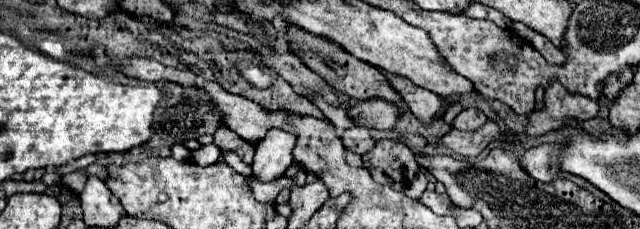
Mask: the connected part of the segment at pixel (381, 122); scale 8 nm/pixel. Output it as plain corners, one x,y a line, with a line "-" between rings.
369,99
355,103
347,115
355,121
355,125
385,131
385,129
393,129
401,111
393,103
381,99

